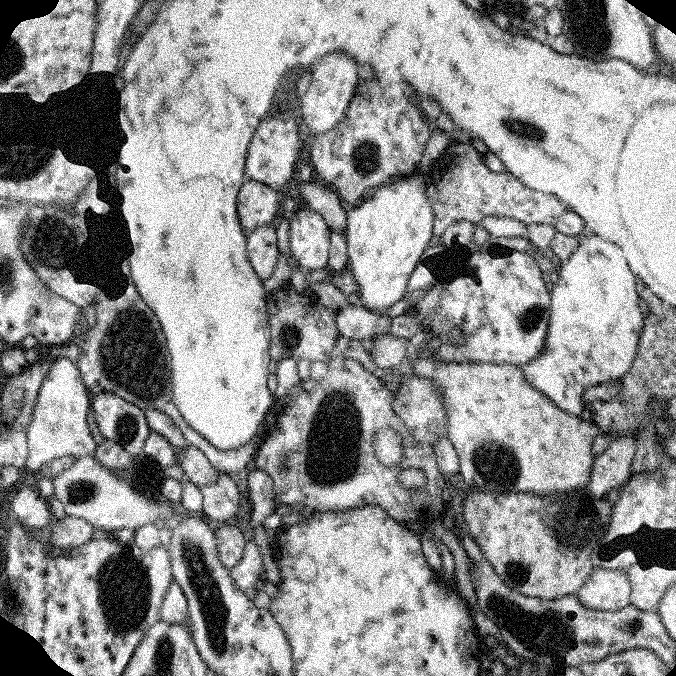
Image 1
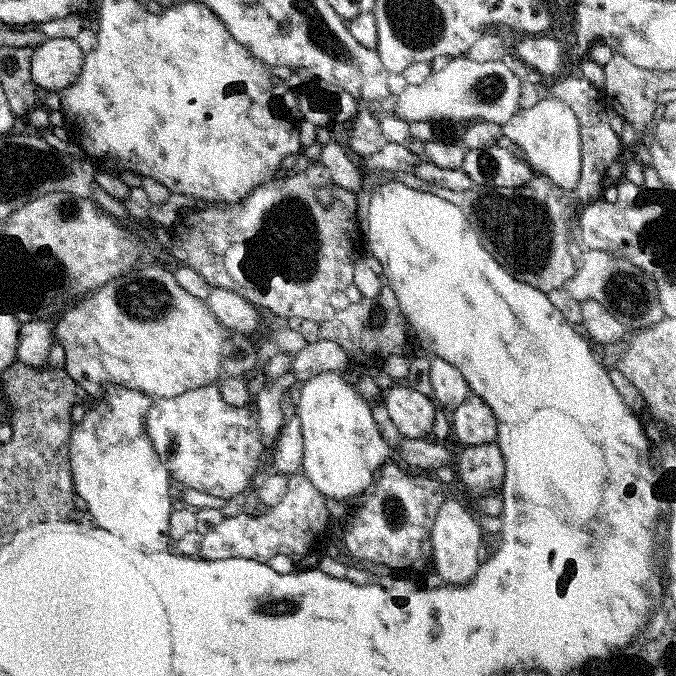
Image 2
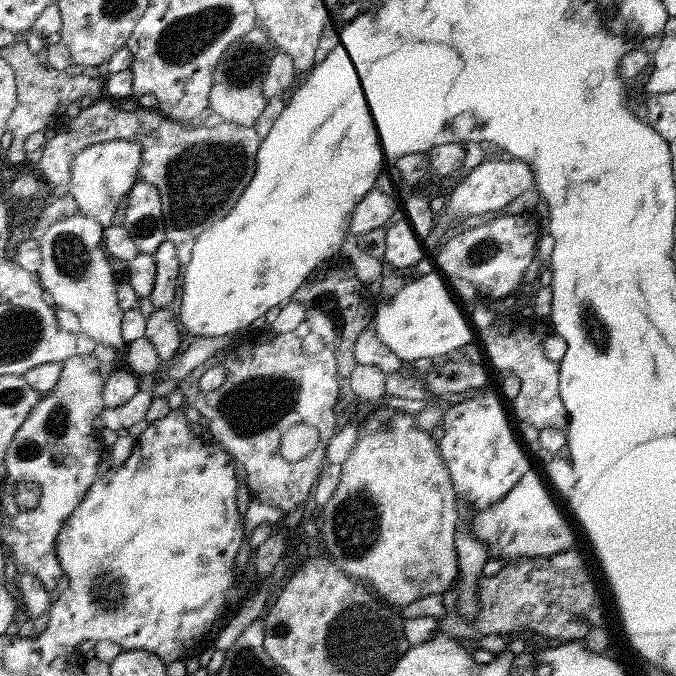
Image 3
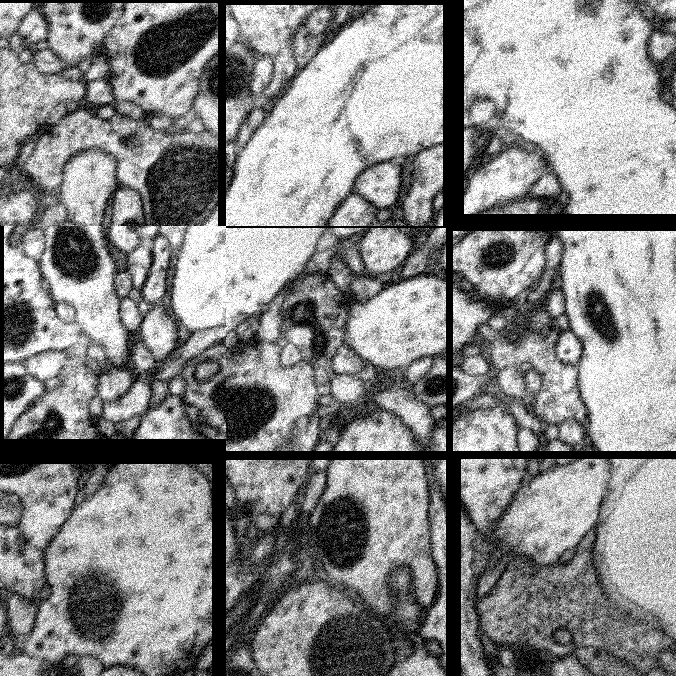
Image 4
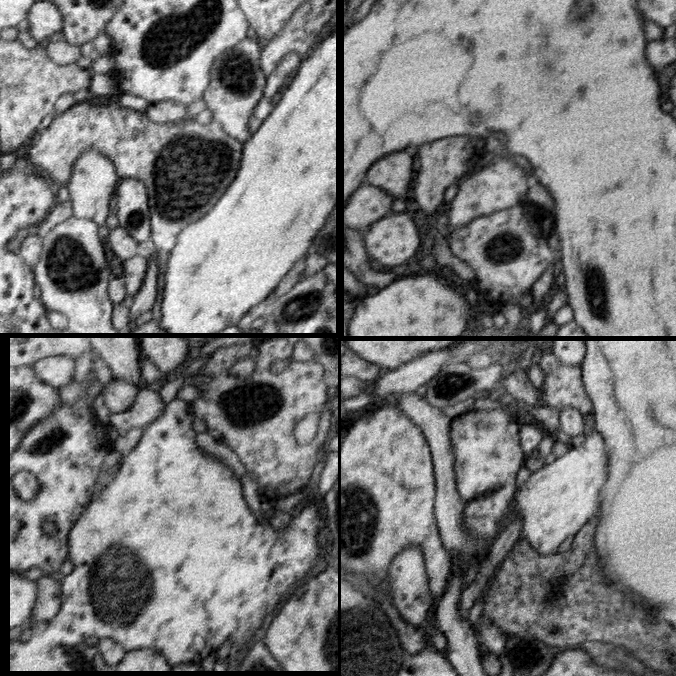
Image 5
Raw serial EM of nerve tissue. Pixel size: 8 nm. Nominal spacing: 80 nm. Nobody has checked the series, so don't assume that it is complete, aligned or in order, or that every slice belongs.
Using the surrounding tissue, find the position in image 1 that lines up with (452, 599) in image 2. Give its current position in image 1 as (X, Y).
(354, 54)

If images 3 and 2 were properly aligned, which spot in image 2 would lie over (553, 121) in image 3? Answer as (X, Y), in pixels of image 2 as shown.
(503, 606)

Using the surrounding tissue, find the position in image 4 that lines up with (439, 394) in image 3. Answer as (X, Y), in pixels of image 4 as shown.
(418, 403)

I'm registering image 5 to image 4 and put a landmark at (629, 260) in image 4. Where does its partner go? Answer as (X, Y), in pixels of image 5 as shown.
(633, 251)

